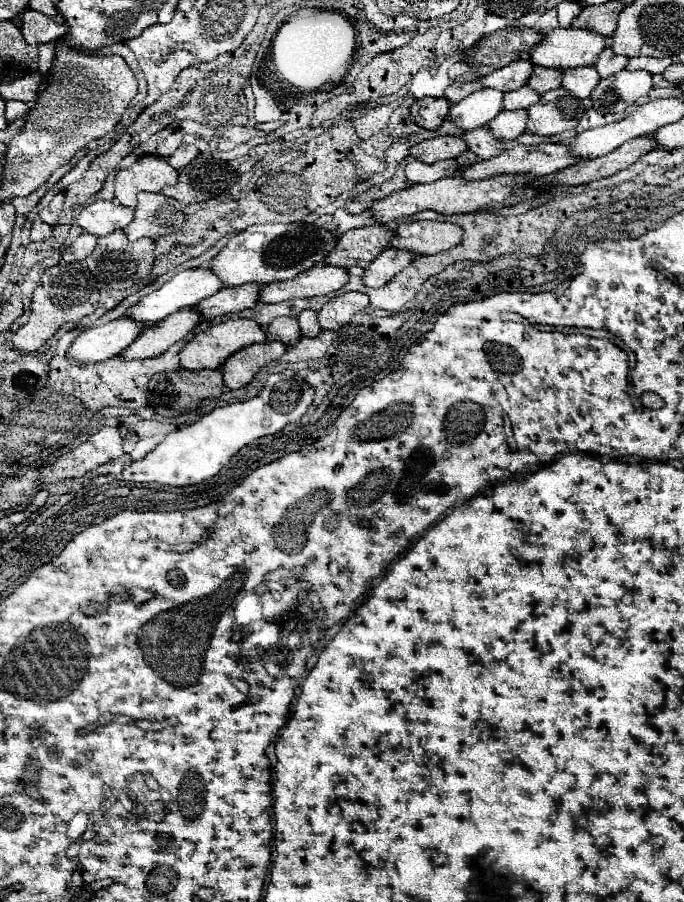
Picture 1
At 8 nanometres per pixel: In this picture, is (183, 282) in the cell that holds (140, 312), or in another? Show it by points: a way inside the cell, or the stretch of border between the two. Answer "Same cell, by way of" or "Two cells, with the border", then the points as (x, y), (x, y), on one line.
Same cell, by way of (154, 311)

